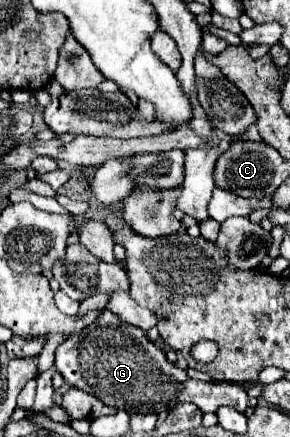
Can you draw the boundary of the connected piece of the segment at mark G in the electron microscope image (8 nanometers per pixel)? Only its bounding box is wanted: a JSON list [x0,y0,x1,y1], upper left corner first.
[55,311,249,413]

